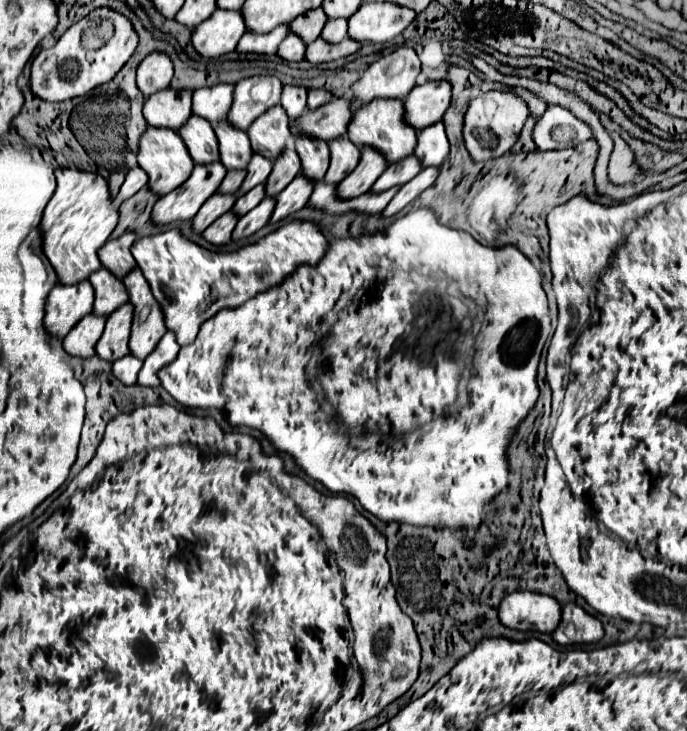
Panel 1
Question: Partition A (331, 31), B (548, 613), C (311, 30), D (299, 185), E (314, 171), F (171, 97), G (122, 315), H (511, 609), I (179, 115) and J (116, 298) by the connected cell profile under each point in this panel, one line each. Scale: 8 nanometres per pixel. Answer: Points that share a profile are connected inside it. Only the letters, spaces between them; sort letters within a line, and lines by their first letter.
A
B H
C
D
E
F I
G
J

